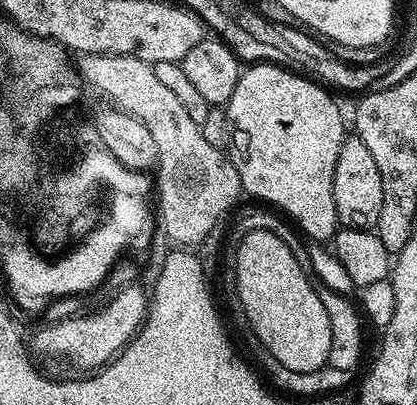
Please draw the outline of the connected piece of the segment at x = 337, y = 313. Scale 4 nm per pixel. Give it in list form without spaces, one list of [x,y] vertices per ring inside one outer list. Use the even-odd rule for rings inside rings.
[[[267,208],[259,209],[263,210],[255,210],[252,214],[247,214],[240,220],[240,231],[268,230],[269,232],[273,232],[273,236],[277,236],[281,240],[285,240],[285,248],[289,248],[289,252],[293,252],[293,260],[297,260],[297,264],[301,268],[301,272],[307,276],[308,280],[311,281],[311,287],[313,287],[317,292],[317,296],[321,300],[321,304],[325,304],[325,316],[329,316],[329,332],[331,333],[327,365],[332,366],[333,368],[341,368],[348,372],[354,372],[354,370],[359,366],[359,361],[363,358],[363,326],[365,327],[364,319],[361,317],[356,303],[352,301],[352,299],[351,303],[345,295],[338,294],[338,292],[335,291],[329,283],[323,282],[322,276],[315,271],[315,262],[311,259],[310,252],[307,251],[306,244],[308,245],[308,243],[304,241],[304,239],[300,237],[300,235],[296,233],[296,231],[292,229],[292,227],[288,225],[288,223],[284,221],[278,213],[272,212]]]

